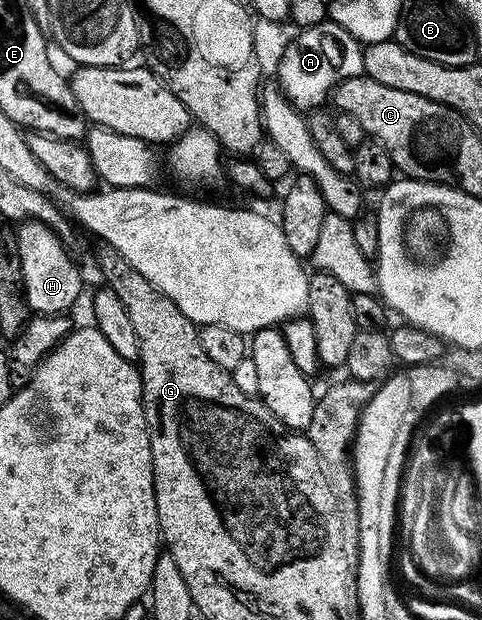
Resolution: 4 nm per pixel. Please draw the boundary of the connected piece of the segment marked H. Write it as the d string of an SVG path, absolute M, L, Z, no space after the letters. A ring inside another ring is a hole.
M23 221L16 228L20 246L20 263L24 266L24 290L31 313L66 314L82 292L82 272L66 252L60 238L42 222Z

